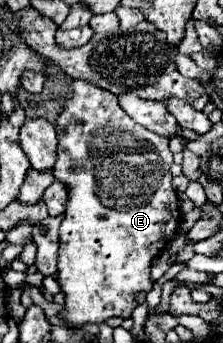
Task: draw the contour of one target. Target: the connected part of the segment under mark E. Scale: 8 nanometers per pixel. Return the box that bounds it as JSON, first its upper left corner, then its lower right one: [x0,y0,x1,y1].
[54,79,180,327]

